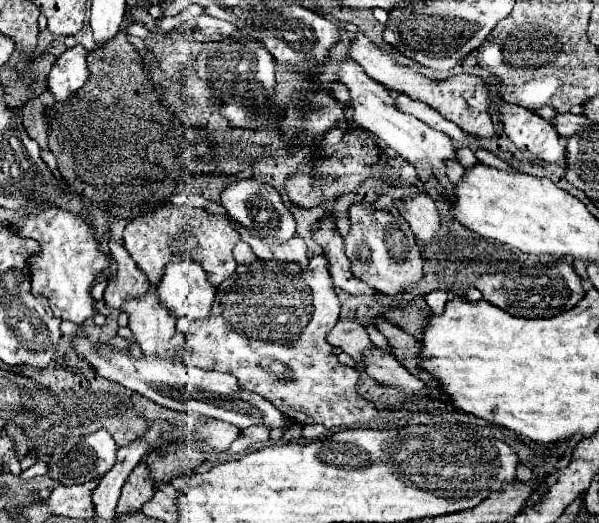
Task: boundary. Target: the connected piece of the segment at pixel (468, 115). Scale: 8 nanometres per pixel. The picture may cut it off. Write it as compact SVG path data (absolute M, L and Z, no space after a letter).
M359 34L359 38L351 42L349 56L365 70L365 74L369 78L373 78L375 82L379 82L385 90L405 92L413 100L421 100L421 102L429 104L443 118L455 122L467 134L475 134L479 138L495 138L497 136L493 120L491 120L491 114L487 110L491 106L491 92L489 92L489 86L485 84L485 80L481 76L475 76L475 74L457 74L457 76L449 76L447 80L435 82L435 80L431 80L431 78L415 72L411 66L401 66L395 58L391 58L385 50L381 50L379 46L375 46L363 34Z

